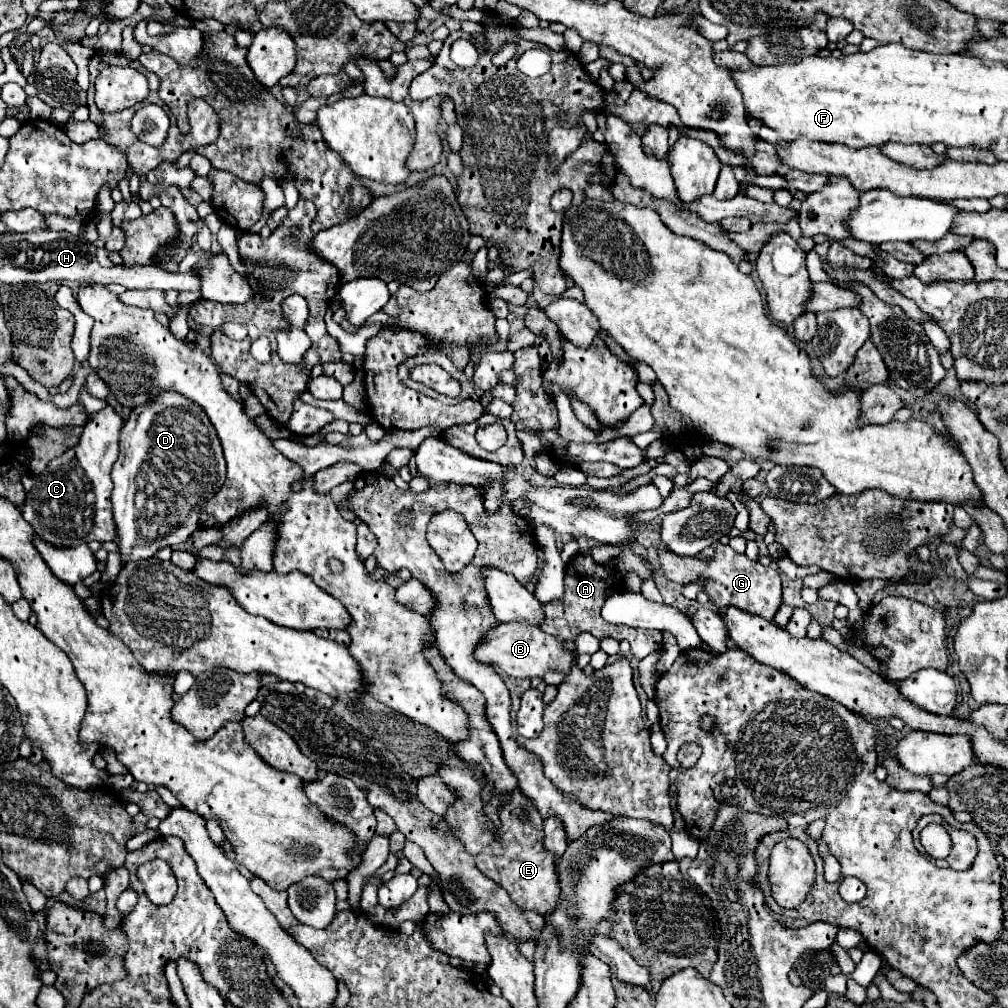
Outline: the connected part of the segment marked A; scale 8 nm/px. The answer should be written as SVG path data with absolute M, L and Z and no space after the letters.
M580 549L580 553L566 565L566 575L564 575L564 597L556 599L552 603L544 605L544 621L540 623L540 629L552 637L558 639L576 639L580 633L590 633L596 639L612 637L616 641L628 641L632 647L632 657L644 659L646 655L660 651L662 649L662 633L660 631L646 631L646 629L634 629L634 627L624 627L624 625L612 625L602 619L600 614L604 601L608 599L612 589L622 589L622 579L616 573L614 563L596 563L592 559L590 549Z

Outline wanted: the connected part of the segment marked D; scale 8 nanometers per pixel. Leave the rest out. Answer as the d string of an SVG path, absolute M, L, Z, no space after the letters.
M164 391L158 397L154 397L152 401L134 407L130 417L126 419L124 427L122 427L120 455L118 455L118 459L114 463L114 469L112 469L112 483L114 483L114 489L112 489L112 517L114 517L114 523L116 523L116 531L118 531L118 553L122 557L122 565L126 565L130 561L152 559L162 547L174 547L178 543L188 541L190 533L198 529L198 519L200 519L200 511L204 511L204 503L208 503L208 499L212 499L212 495L216 495L216 491L224 485L224 481L226 481L226 461L224 461L224 455L222 455L220 439L216 435L214 425L208 419L208 415L204 413L204 409L198 403L190 401L188 397L184 397L176 391Z

